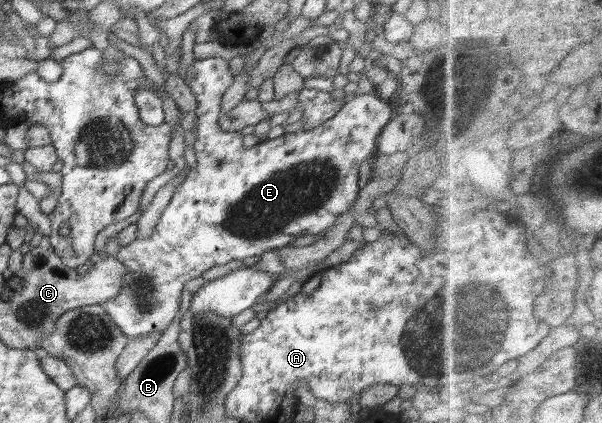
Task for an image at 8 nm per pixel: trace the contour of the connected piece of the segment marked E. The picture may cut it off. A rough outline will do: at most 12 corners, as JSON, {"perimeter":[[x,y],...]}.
{"perimeter":[[194,59],[198,164],[101,307],[164,331],[214,265],[327,231],[392,109],[357,95],[252,148]]}

